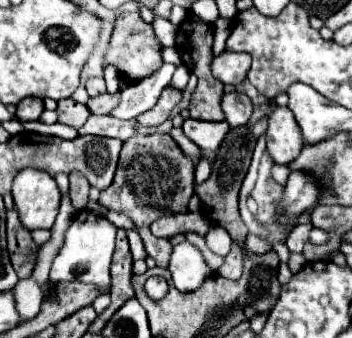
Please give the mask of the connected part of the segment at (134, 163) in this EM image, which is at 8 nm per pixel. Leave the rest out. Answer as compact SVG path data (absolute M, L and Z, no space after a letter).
M134 135L122 145L116 177L112 185L100 193L98 203L106 209L126 213L134 225L138 235L144 241L146 253L156 261L158 267L167 268L172 245L168 241L156 239L150 233L152 221L174 215L174 213L186 213L188 201L194 195L194 163L192 159L176 145L176 141L170 135Z

